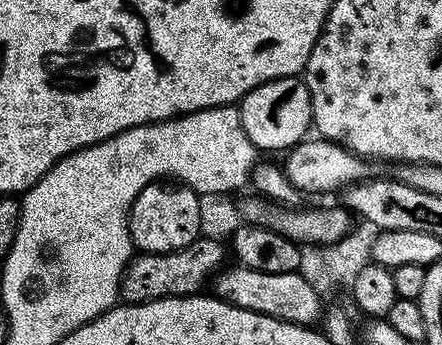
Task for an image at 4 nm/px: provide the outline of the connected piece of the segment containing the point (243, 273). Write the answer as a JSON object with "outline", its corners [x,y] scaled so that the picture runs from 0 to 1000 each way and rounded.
{"outline":[[[523,762],[484,794],[482,849],[498,872],[514,872],[554,901],[572,901],[665,942],[704,948],[715,939],[713,928],[724,928],[735,884],[733,875],[722,875],[719,843],[686,800],[683,788],[611,791]]]}

